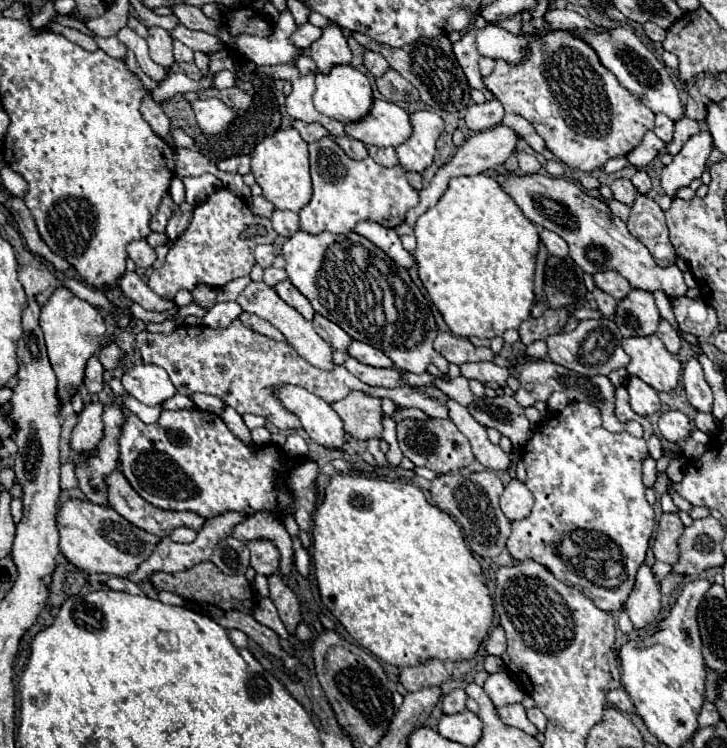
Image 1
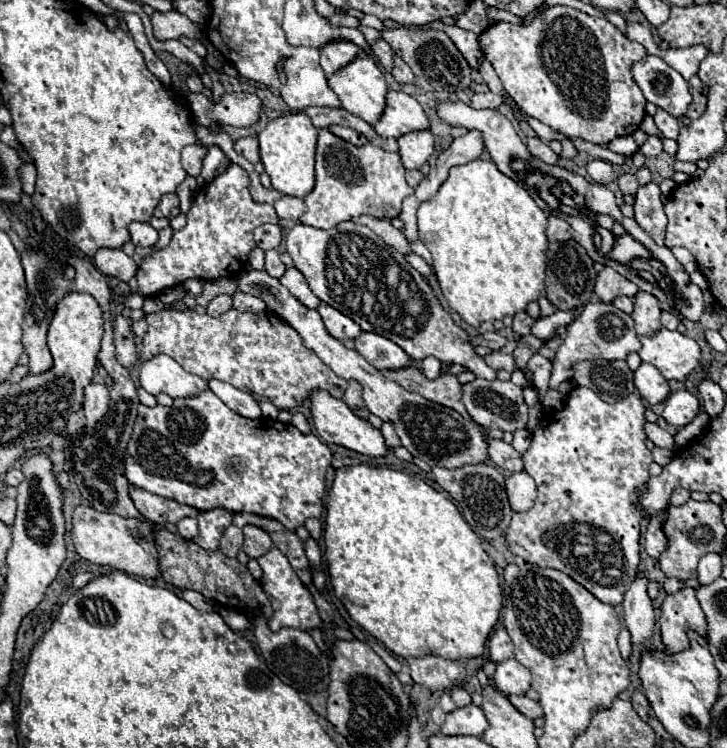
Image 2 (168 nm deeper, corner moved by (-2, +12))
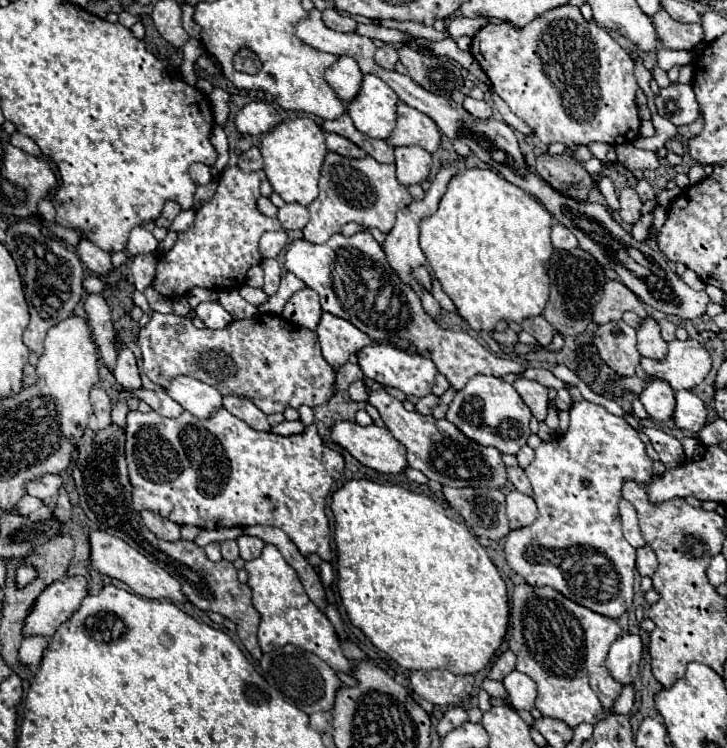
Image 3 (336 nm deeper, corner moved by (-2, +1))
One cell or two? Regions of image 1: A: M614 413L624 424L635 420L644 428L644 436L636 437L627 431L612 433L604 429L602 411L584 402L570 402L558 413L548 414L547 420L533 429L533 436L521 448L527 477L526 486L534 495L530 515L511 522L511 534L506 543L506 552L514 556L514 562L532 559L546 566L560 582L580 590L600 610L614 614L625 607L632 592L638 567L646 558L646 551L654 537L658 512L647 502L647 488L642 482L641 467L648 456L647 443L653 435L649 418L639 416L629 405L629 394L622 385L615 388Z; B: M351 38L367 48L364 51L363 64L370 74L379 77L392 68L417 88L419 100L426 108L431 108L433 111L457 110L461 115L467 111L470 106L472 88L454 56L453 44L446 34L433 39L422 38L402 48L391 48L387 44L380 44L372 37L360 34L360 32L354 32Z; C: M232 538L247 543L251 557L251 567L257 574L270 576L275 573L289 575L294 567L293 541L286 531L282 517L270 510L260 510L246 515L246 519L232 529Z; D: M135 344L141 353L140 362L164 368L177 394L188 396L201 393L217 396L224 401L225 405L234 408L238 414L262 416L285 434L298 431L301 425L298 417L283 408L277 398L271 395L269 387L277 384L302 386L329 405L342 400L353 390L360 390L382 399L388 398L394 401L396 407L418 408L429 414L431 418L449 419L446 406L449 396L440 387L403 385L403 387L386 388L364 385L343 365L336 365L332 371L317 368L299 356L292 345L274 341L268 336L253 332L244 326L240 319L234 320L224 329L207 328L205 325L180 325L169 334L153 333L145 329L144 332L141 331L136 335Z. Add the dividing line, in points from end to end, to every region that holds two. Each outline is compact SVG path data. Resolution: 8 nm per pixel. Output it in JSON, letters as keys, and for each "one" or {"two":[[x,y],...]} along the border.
{"A":"one","B":{"two":[[367,50],[378,52],[390,67]]},"C":{"two":[[247,543],[251,539],[268,539],[279,551],[279,572]]},"D":"one"}

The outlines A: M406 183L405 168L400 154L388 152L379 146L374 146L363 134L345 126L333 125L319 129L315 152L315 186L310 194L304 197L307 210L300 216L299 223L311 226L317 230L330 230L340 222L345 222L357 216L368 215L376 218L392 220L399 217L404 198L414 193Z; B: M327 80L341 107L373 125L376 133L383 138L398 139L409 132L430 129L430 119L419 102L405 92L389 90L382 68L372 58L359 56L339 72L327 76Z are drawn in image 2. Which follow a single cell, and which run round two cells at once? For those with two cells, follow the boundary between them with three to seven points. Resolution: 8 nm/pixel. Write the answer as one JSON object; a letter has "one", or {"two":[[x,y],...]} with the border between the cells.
{"A":{"two":[[327,129],[355,145],[362,145],[368,141]]},"B":{"two":[[389,90],[386,95],[385,107],[380,117],[372,124]]}}

